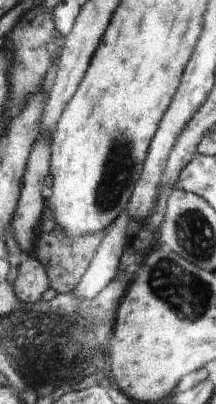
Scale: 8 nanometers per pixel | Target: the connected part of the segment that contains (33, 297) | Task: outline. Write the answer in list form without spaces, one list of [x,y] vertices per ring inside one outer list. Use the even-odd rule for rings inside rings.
[[[22,260],[20,276],[16,280],[16,294],[24,304],[36,304],[42,300],[42,294],[50,288],[46,268],[36,260]]]

